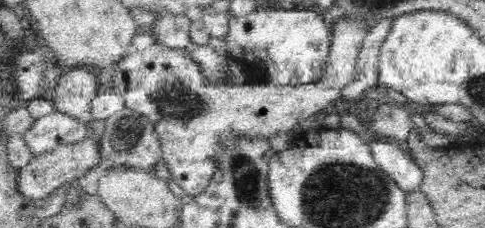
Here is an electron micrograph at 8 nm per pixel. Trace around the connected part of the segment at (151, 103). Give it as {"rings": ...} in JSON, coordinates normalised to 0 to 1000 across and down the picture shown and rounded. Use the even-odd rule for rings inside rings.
{"rings":[[[701,70],[685,110],[685,184],[668,329],[647,368],[616,368],[608,382],[598,364],[588,377],[546,360],[515,360],[509,351],[499,373],[470,364],[454,382],[437,382],[423,364],[410,311],[410,285],[381,224],[351,215],[340,197],[320,193],[299,219],[272,215],[231,298],[233,399],[252,417],[258,469],[295,509],[309,518],[322,553],[330,596],[334,693],[346,750],[379,846],[406,860],[425,829],[433,785],[445,759],[445,645],[454,618],[466,618],[478,588],[511,588],[515,601],[557,601],[561,588],[588,579],[606,557],[616,557],[621,531],[647,504],[654,487],[676,469],[676,452],[693,439],[707,382],[730,355],[736,316],[736,268],[742,202],[746,197],[759,127],[748,110],[748,83],[715,83]]]}

